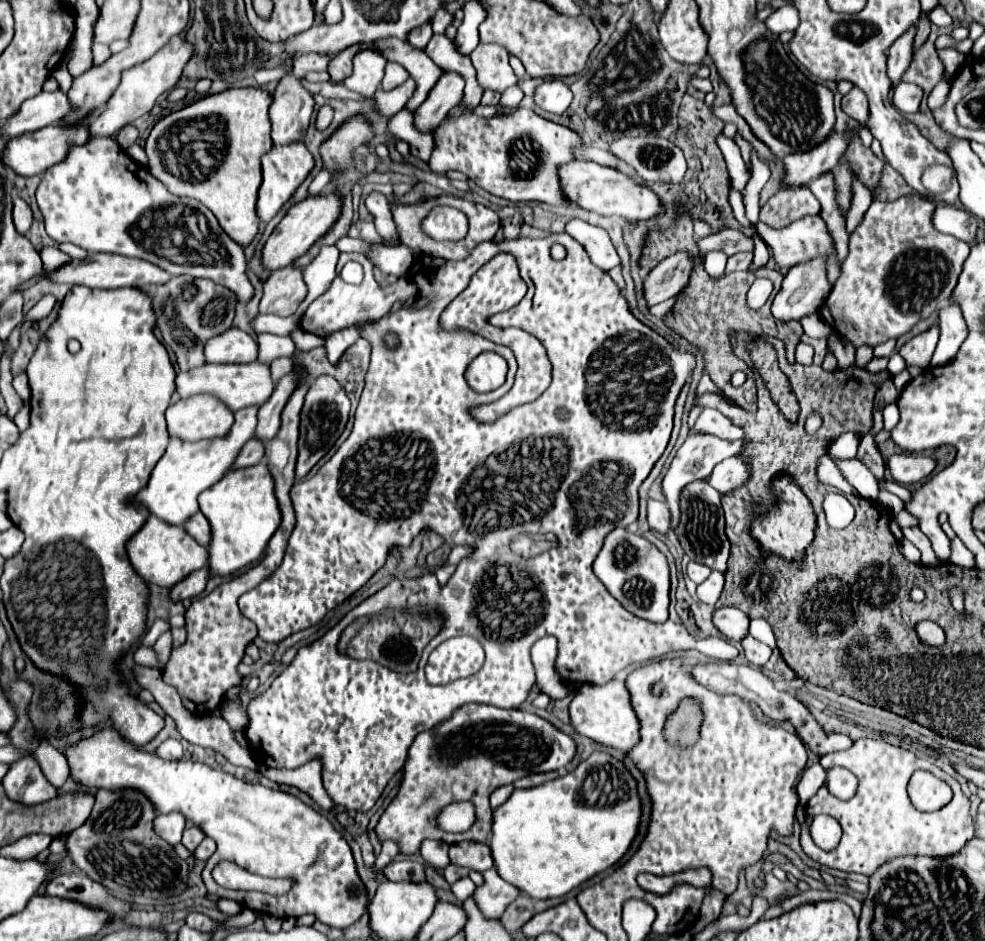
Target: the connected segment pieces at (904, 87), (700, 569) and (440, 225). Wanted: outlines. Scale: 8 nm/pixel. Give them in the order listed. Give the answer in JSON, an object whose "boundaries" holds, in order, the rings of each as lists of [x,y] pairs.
{"boundaries":[[[[901,82],[893,88],[893,106],[899,110],[899,112],[917,112],[919,110],[919,102],[921,102],[921,96],[923,96],[923,90],[915,84],[907,84],[907,82]]],[[[693,560],[687,564],[687,576],[689,576],[695,584],[703,582],[709,574],[711,574],[711,568],[707,568],[707,566],[703,566],[703,564],[697,564],[697,562],[693,562]]],[[[435,206],[421,220],[421,230],[436,241],[461,239],[469,230],[469,220],[457,208]]]]}

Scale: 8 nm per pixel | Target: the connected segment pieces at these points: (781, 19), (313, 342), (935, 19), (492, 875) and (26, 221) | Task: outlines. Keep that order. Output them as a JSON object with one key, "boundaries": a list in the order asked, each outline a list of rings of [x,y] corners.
{"boundaries":[[[[793,6],[777,8],[777,10],[773,10],[773,14],[765,20],[765,26],[767,26],[771,32],[775,32],[775,34],[785,32],[785,30],[793,32],[793,30],[797,28],[797,24],[799,24],[799,16],[797,16],[797,10],[795,10]]],[[[295,328],[289,336],[295,342],[297,350],[311,350],[311,348],[317,348],[317,346],[323,344],[323,340],[319,336],[313,336],[313,334],[309,334],[309,332],[301,330],[301,328]]],[[[937,6],[937,8],[929,14],[929,18],[931,18],[931,22],[933,22],[935,26],[951,26],[951,16],[949,16],[941,6]]],[[[495,868],[485,872],[485,884],[477,886],[473,892],[473,900],[479,906],[479,910],[483,912],[483,916],[487,916],[487,920],[499,920],[507,908],[507,904],[511,904],[517,898],[519,890],[511,884],[507,884],[497,872]]],[[[17,198],[17,200],[15,200],[15,208],[13,208],[13,222],[15,222],[15,228],[17,228],[21,234],[25,234],[25,232],[29,230],[29,226],[31,226],[31,220],[33,220],[33,216],[31,216],[29,204],[27,204],[25,200]]]]}

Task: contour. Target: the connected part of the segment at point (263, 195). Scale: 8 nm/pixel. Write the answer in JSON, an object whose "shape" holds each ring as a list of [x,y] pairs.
{"shape":[[[295,142],[289,146],[275,146],[271,152],[263,156],[263,184],[259,188],[259,200],[257,200],[257,216],[259,222],[269,222],[281,206],[293,196],[293,192],[299,188],[299,184],[307,178],[307,174],[313,170],[315,162],[311,152],[305,148],[303,142]]]}

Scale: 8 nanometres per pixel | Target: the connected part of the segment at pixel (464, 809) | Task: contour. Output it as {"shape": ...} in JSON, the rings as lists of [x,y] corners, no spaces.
{"shape":[[[469,800],[447,804],[447,808],[439,810],[435,822],[445,832],[467,832],[475,824],[475,806]]]}

